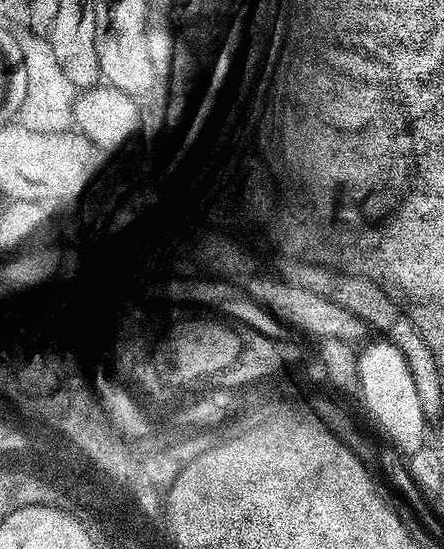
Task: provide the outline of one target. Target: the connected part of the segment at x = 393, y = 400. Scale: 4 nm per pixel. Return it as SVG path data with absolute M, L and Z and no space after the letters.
M381 342L360 351L356 359L356 379L360 387L362 383L362 399L371 417L378 422L379 429L391 439L389 442L403 456L409 457L416 453L416 449L427 446L428 420L420 409L416 385L412 382L412 373L408 373L408 361L394 343Z

